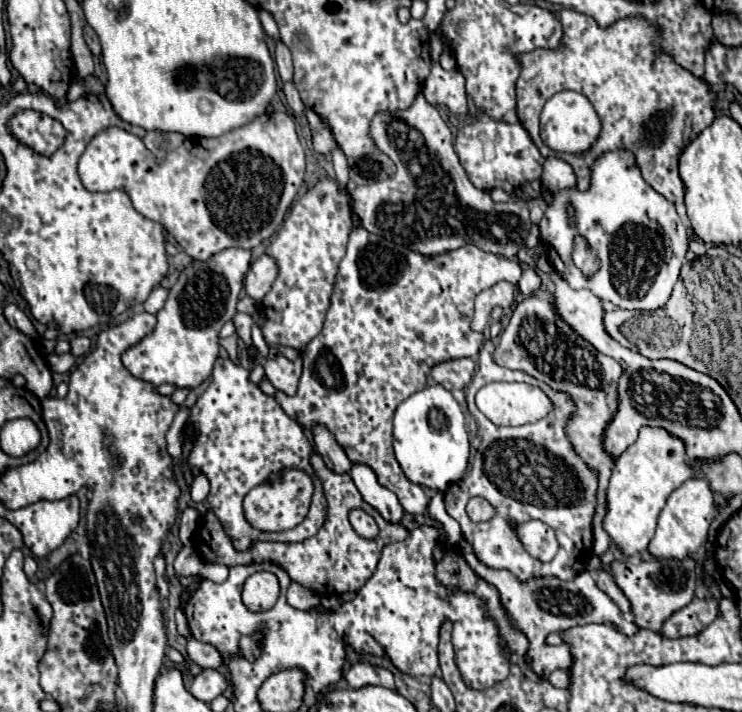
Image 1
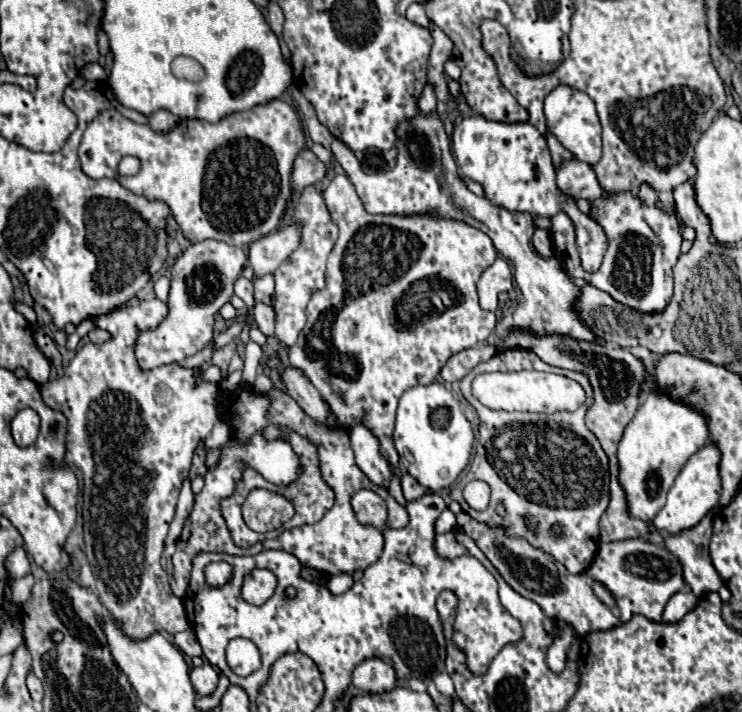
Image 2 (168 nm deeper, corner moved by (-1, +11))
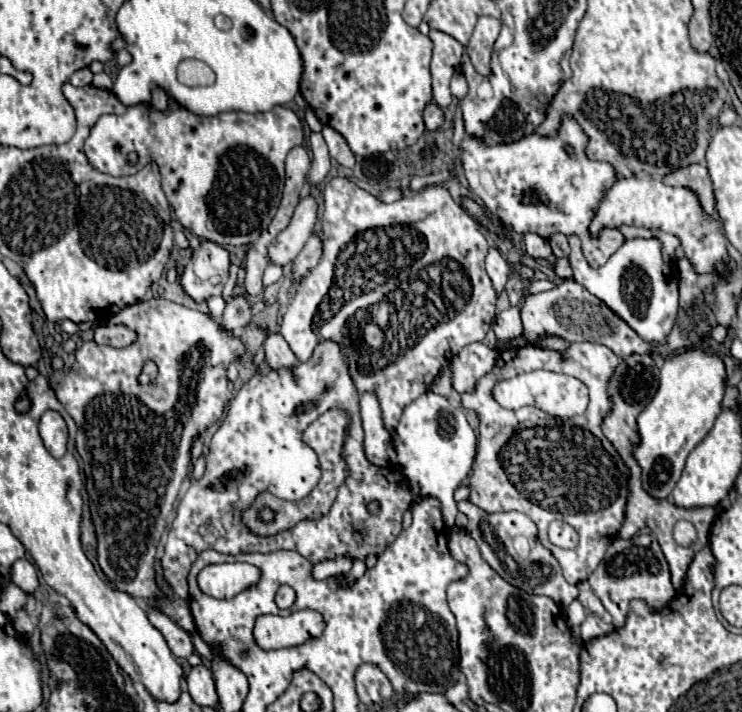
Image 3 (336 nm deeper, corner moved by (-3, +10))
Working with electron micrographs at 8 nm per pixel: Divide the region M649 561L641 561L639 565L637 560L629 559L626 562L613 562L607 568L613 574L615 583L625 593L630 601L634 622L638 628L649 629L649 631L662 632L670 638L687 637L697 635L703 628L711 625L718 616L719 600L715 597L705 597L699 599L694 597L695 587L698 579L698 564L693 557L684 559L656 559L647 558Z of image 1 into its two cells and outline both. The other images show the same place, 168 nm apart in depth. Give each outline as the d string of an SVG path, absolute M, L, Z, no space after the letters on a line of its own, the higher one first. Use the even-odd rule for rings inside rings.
M691 556L684 559L647 559L649 561L641 561L639 565L633 563L637 561L633 559L626 562L617 561L607 568L613 574L617 586L629 599L638 628L662 632L664 621L695 598L698 564Z
M715 597L694 598L686 607L675 611L663 623L662 635L670 638L697 635L718 616L719 600Z

